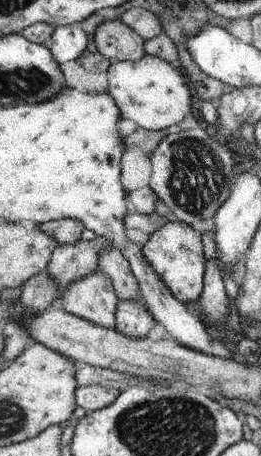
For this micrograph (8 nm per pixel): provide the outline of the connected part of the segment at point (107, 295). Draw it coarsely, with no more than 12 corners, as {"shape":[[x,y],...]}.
{"shape":[[98,270],[59,296],[65,312],[115,330],[121,300]]}

